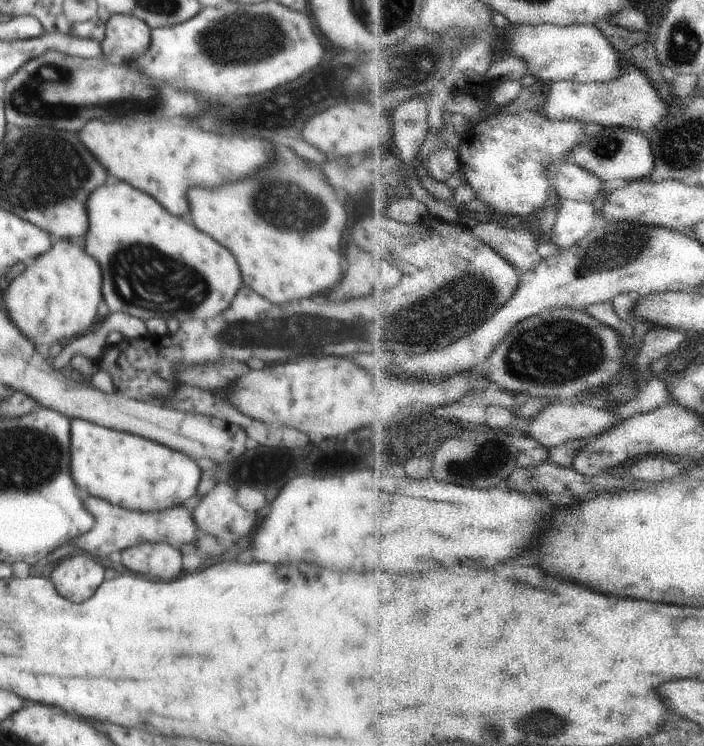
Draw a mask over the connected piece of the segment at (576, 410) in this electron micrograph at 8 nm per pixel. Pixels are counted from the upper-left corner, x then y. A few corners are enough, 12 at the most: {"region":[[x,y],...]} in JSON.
{"region":[[558,401],[524,434],[553,449],[593,441],[617,425],[612,410]]}

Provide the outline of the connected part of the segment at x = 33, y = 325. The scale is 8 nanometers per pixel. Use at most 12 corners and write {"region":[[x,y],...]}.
{"region":[[53,241],[4,285],[12,324],[47,349],[88,332],[102,268]]}

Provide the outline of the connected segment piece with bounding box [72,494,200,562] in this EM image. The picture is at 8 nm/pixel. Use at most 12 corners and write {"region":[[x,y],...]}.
{"region":[[88,494],[94,526],[72,543],[107,562],[143,542],[178,549],[200,534],[183,505],[142,512]]}

